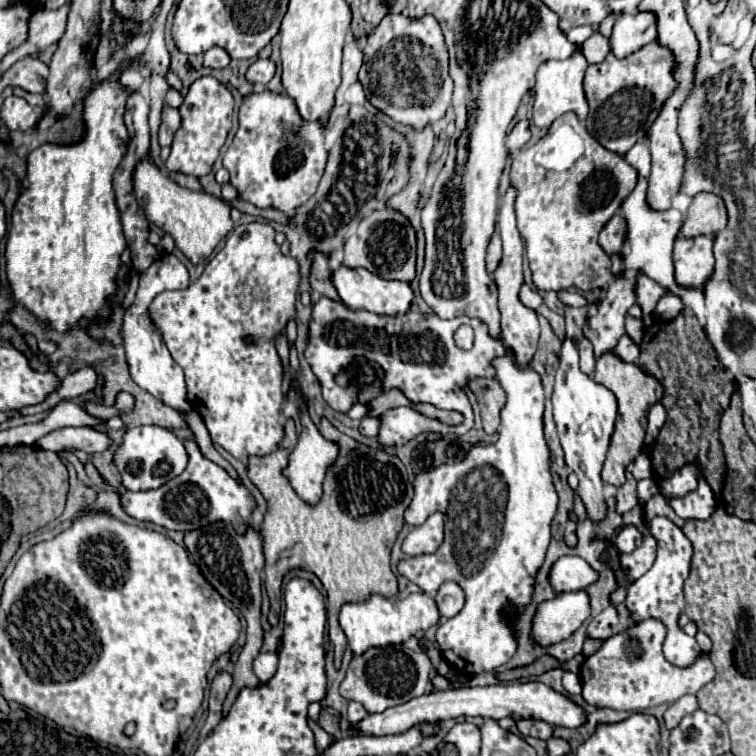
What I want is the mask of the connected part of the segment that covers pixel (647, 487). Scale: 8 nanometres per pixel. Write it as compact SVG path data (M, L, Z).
M641 480L639 484L637 484L637 498L639 498L639 506L645 506L649 500L651 500L651 496L653 494L657 494L657 484L653 482L653 480Z

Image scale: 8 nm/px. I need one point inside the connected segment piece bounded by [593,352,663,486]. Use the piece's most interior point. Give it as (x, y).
(636, 392)

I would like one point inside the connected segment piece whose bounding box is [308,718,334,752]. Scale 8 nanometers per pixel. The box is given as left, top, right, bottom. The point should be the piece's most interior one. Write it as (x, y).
(323, 740)

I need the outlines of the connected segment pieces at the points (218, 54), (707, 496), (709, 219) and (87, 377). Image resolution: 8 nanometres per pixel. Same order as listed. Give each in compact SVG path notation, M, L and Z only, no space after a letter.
M213 48L203 54L205 68L225 68L227 64L229 64L229 54L225 54L225 50L221 48Z
M699 478L699 484L697 484L697 490L689 492L685 498L679 498L675 502L669 502L671 508L675 510L677 516L689 520L689 518L699 518L699 520L705 520L713 514L715 510L715 498L713 498L713 492L709 488L709 484Z
M701 192L693 198L693 204L687 210L687 218L683 220L681 234L685 238L693 236L715 236L719 230L727 226L727 210L719 196Z
M85 366L77 372L71 372L63 378L59 390L55 390L45 402L37 404L37 406L27 406L27 408L21 408L19 412L21 414L41 414L41 412L47 412L51 410L57 402L61 400L67 400L67 398L77 398L81 394L87 394L91 392L93 388L97 386L97 372L91 368L91 366Z

